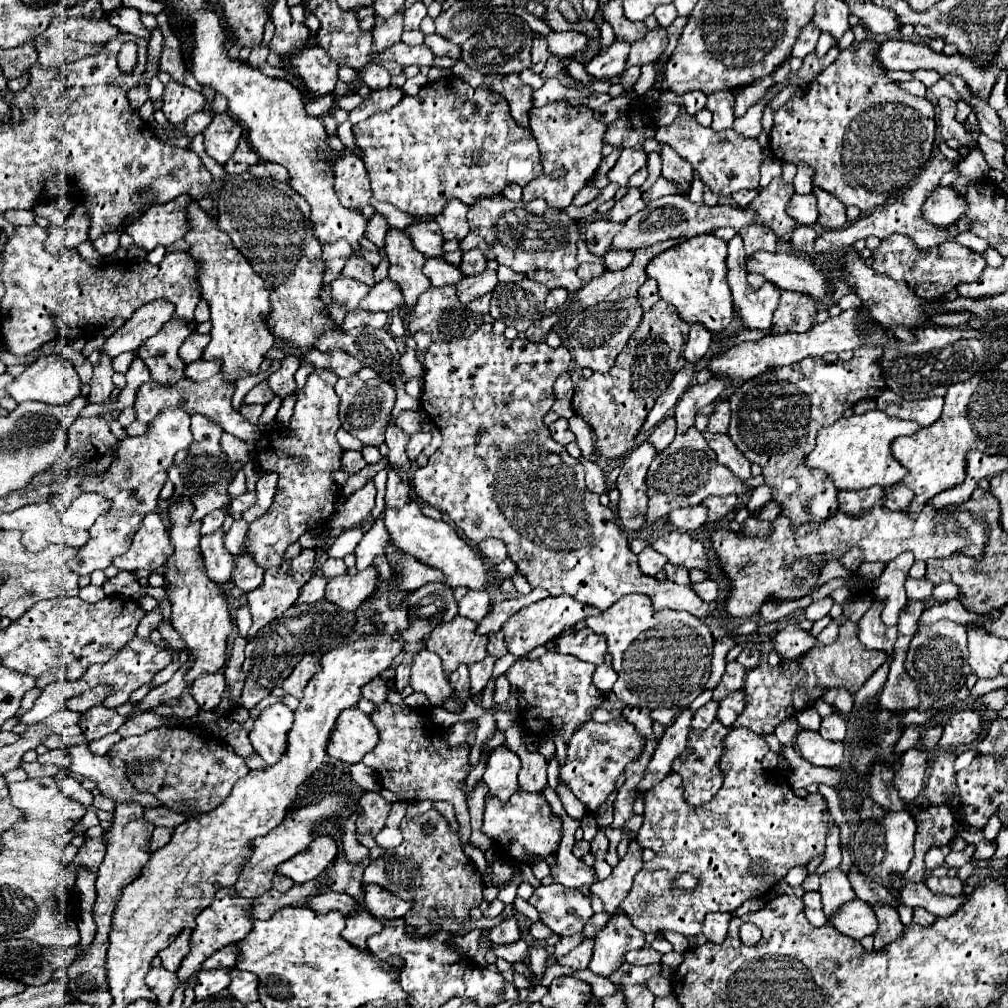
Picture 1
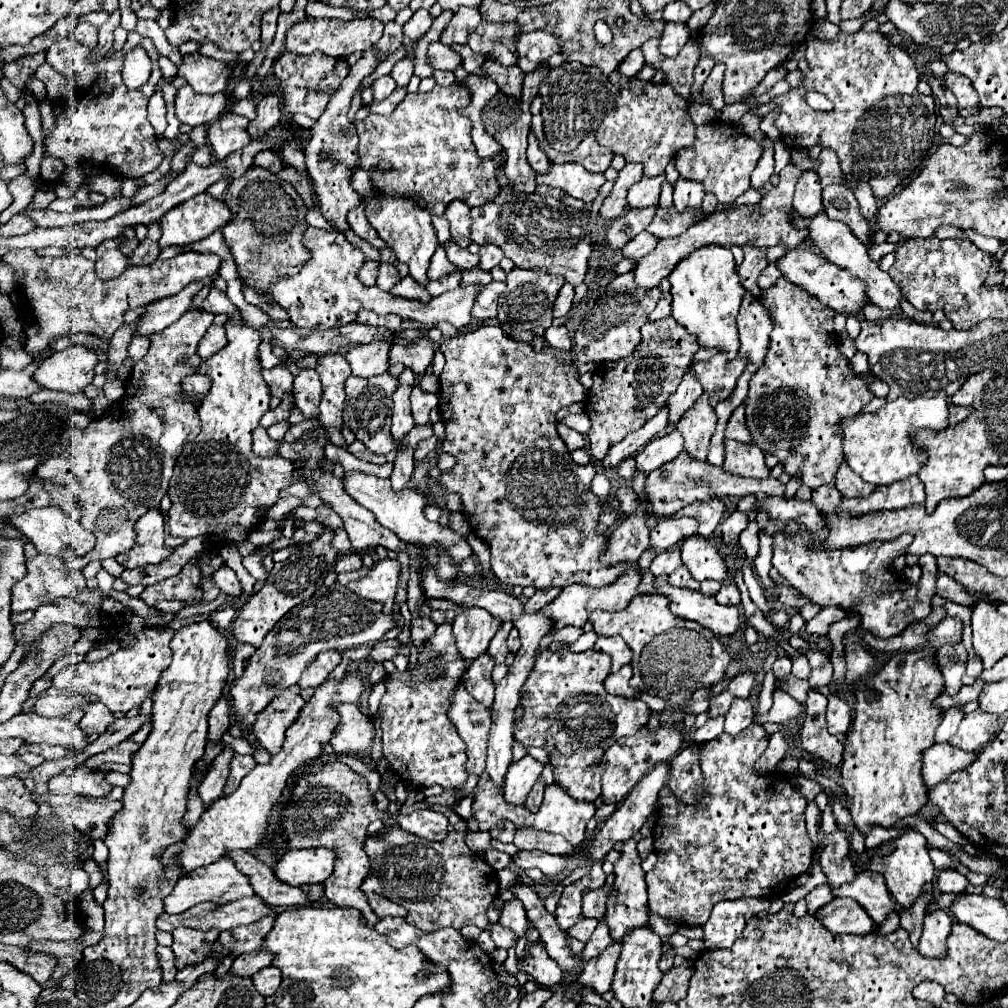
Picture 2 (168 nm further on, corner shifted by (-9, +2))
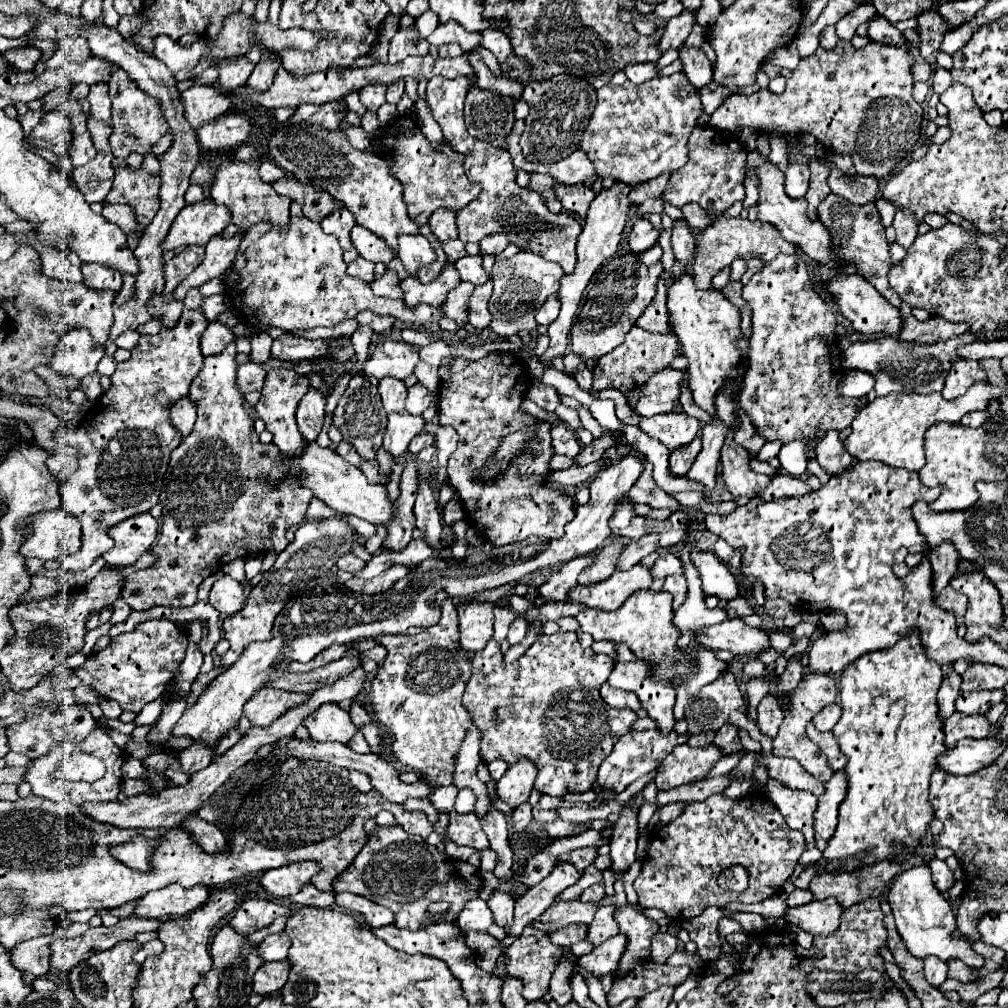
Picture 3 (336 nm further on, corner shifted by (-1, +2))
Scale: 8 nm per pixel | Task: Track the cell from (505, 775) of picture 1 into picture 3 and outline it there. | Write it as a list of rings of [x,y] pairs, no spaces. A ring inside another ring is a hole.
[[[519,760],[497,782],[497,796],[511,808],[517,808],[519,804],[529,800],[535,778],[537,778],[535,764],[529,760]]]

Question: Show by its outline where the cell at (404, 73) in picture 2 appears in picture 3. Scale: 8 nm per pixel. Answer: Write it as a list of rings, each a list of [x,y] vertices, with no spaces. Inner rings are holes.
[[[397,80],[397,84],[391,84],[387,88],[387,102],[389,104],[397,104],[401,100],[403,92],[405,92],[405,82],[403,80]]]

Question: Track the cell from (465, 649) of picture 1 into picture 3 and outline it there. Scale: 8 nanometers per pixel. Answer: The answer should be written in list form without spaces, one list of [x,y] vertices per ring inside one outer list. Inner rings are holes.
[[[465,602],[457,606],[461,648],[479,652],[493,636],[493,604],[491,602]]]

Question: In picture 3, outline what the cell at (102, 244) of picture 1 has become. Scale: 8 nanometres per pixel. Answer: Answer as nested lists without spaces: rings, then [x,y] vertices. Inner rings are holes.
[[[81,264],[81,270],[83,270],[83,284],[91,290],[119,292],[123,286],[121,274],[113,272],[111,268],[101,268],[97,264]]]

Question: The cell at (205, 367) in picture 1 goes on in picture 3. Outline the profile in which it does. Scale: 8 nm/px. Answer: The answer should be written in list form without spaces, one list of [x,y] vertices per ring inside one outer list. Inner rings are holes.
[[[189,398],[179,400],[171,408],[171,424],[181,432],[181,436],[189,436],[195,424],[195,408]]]

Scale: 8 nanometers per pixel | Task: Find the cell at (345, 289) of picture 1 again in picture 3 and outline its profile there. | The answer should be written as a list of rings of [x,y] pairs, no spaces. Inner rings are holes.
[[[357,258],[355,262],[351,262],[347,266],[347,274],[353,276],[353,278],[361,278],[365,282],[373,282],[373,268],[375,268],[373,262],[367,262],[367,260]]]

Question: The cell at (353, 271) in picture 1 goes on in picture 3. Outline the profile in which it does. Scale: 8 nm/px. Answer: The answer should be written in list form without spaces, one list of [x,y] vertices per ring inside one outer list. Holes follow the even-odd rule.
[[[387,270],[379,280],[375,280],[371,284],[375,296],[383,296],[383,298],[399,298],[403,300],[403,290],[401,290],[401,280],[397,276],[397,272],[393,270]]]

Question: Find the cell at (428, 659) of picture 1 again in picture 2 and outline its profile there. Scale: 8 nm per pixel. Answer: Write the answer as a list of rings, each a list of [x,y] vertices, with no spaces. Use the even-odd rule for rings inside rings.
[[[459,682],[453,696],[449,718],[455,724],[461,740],[467,744],[467,772],[479,774],[485,770],[487,758],[487,740],[491,728],[491,712],[489,708],[477,704],[473,696],[469,696],[467,688]]]

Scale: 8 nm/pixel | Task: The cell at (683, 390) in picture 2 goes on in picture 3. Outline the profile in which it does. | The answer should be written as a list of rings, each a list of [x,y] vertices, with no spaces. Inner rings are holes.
[[[661,414],[653,418],[641,418],[639,428],[673,452],[699,436],[699,424],[697,418],[689,418],[687,414]]]

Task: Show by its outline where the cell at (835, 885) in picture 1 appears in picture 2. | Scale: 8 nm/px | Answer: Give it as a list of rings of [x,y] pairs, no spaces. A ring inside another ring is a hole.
[[[841,830],[833,832],[825,840],[825,850],[819,858],[819,864],[827,876],[827,884],[831,888],[839,888],[847,882],[853,882],[857,872],[853,862],[849,860],[849,844]]]

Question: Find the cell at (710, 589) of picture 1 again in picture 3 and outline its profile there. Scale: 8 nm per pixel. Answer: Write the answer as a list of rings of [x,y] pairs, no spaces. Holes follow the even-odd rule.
[[[739,596],[739,598],[731,600],[731,602],[727,602],[725,612],[729,612],[729,618],[745,618],[745,616],[755,614],[755,608],[751,606],[749,600],[745,600],[745,598]]]

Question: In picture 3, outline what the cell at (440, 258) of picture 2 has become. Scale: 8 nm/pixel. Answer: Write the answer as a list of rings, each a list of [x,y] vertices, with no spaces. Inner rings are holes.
[[[421,234],[415,236],[401,236],[399,238],[399,254],[403,266],[415,276],[417,268],[421,264],[429,264],[435,260],[435,252],[429,244],[429,240]]]

